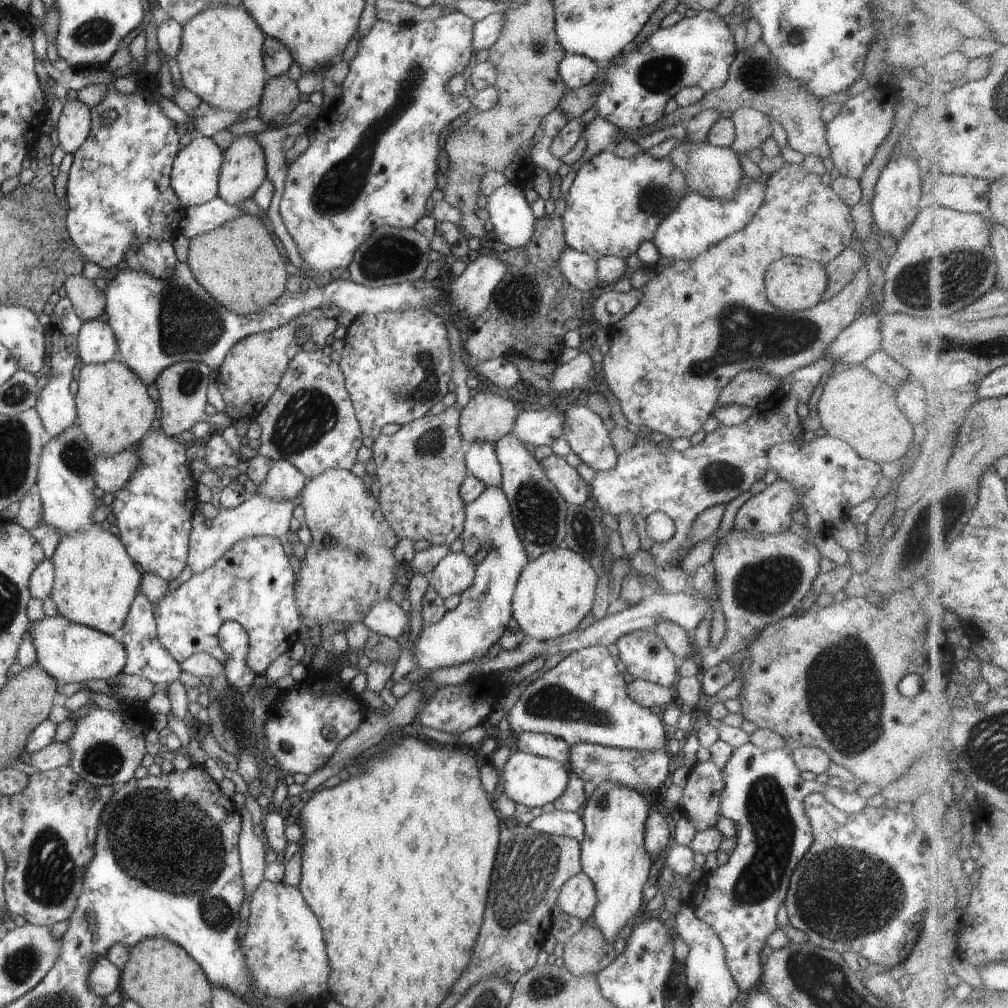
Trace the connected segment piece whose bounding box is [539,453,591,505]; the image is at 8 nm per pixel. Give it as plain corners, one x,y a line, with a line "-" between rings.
553,453
539,461
547,478
555,485
557,492
567,505
583,505
590,498
590,487
577,470
565,461
565,456

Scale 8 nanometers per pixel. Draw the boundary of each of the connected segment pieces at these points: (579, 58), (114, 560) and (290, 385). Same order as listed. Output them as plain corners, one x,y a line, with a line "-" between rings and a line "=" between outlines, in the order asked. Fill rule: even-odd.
565,55
558,64
558,75
568,89
578,89
590,83
600,64
583,55
=
89,525
81,532
70,535
61,534
59,542
50,559
54,566
54,577
50,598
59,615
87,628
111,635
119,630
127,616
133,597
139,592
142,571
127,554
118,536
112,535
105,525
=
303,350
289,360
275,392
254,421
260,426
257,455
287,460
305,480
324,470
351,468
363,437
341,369
320,350

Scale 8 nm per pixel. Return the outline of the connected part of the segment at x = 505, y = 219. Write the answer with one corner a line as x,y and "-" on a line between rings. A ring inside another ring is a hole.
507,182
488,194
482,215
485,216
487,224
493,226
489,235
490,242
499,248
519,248
532,237
536,218
531,214
519,185

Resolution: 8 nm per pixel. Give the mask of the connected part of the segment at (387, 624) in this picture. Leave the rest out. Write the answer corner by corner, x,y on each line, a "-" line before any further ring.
387,598
368,608
362,623
373,633
396,639
408,629
408,618
408,613

